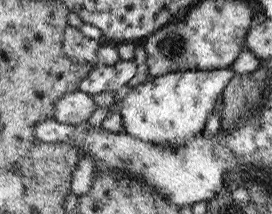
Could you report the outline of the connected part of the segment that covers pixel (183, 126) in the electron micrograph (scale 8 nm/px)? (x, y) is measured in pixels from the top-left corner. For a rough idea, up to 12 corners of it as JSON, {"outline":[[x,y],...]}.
{"outline":[[231,68],[149,78],[122,102],[126,132],[182,146],[204,131]]}

